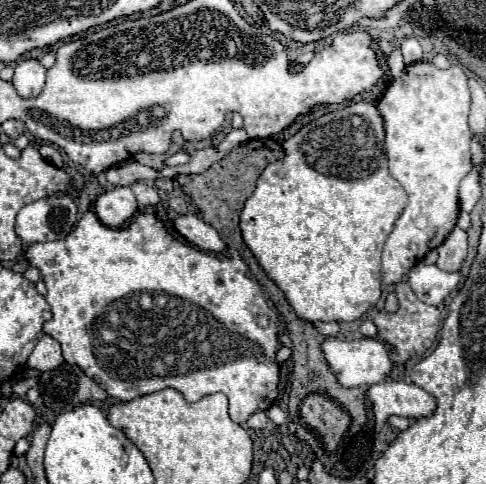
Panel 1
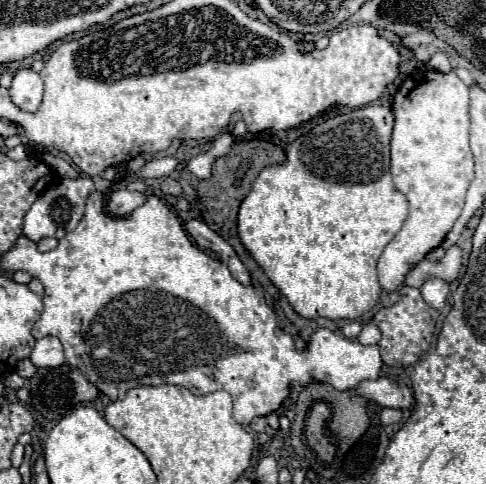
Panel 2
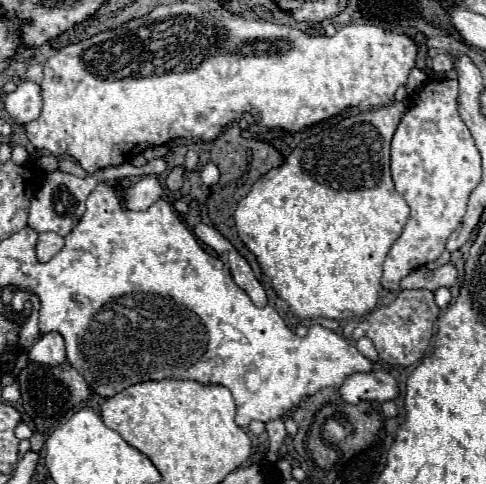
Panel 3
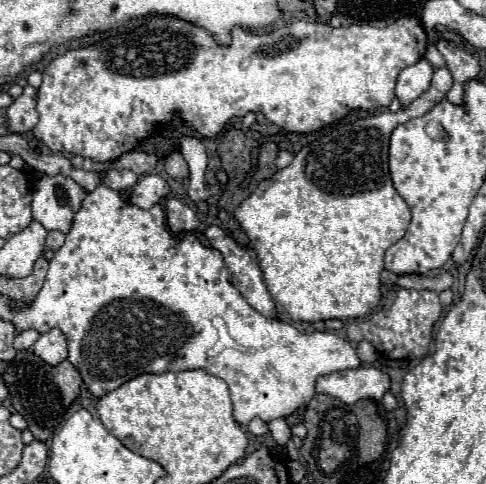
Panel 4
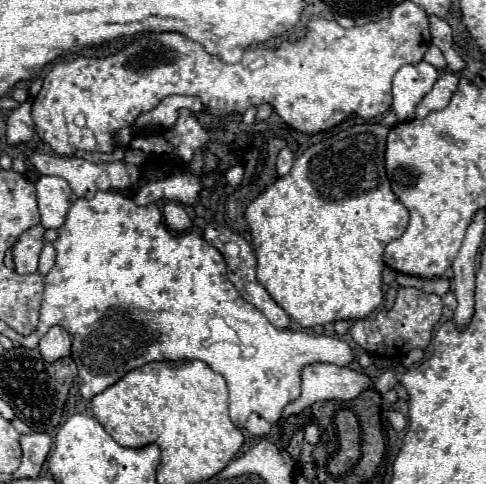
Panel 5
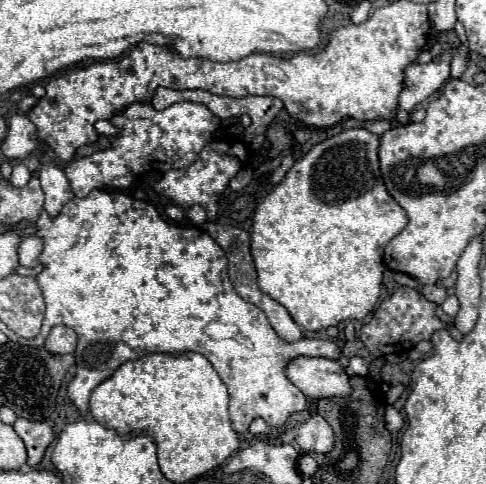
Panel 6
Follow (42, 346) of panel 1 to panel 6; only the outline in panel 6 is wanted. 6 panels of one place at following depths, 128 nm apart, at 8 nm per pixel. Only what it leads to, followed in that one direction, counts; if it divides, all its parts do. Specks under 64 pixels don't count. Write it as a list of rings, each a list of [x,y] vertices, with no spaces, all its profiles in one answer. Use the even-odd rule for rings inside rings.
[[[54,326],[44,348],[52,354],[72,354],[76,348],[76,332],[68,326]]]

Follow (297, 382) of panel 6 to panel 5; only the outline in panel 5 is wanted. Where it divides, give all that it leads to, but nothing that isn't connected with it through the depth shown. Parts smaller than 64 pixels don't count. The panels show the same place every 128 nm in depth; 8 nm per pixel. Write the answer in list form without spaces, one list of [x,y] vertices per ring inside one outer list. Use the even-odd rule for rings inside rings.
[[[320,362],[304,366],[300,372],[300,380],[302,396],[284,408],[281,418],[298,414],[318,400],[352,400],[362,390],[372,386],[372,380],[362,372]]]

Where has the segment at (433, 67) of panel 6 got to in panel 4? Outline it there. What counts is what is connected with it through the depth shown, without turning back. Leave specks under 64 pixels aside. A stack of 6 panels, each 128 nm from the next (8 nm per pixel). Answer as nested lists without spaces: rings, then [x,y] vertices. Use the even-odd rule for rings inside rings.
[[[426,58],[418,60],[416,64],[404,68],[396,78],[396,96],[404,108],[404,104],[410,104],[420,94],[424,94],[430,86],[434,68],[428,64]]]

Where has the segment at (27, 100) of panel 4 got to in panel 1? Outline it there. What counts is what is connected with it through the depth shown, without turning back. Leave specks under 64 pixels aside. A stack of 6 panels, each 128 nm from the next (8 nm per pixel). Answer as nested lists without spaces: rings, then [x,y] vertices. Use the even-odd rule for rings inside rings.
[[[22,60],[14,68],[12,84],[22,98],[34,98],[44,88],[46,68],[38,60]]]

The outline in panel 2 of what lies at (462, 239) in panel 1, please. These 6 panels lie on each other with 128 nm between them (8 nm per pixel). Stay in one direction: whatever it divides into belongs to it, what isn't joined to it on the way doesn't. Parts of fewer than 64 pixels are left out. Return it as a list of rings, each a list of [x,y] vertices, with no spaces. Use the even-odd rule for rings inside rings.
[[[452,246],[446,250],[446,256],[438,262],[430,262],[430,260],[422,260],[420,264],[416,264],[408,274],[404,284],[412,286],[412,288],[420,288],[424,284],[426,278],[440,278],[446,280],[448,284],[452,284],[462,268],[462,250],[458,246]]]

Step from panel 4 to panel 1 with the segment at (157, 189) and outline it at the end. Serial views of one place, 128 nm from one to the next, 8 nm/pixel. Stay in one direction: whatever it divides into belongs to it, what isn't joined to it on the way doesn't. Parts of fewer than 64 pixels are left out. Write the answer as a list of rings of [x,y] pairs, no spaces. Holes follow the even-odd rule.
[[[116,186],[104,192],[94,204],[94,212],[98,214],[98,218],[110,228],[124,226],[136,210],[138,202],[128,186]]]

